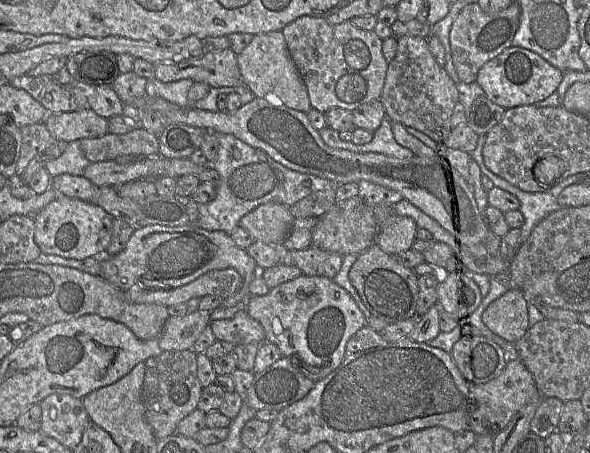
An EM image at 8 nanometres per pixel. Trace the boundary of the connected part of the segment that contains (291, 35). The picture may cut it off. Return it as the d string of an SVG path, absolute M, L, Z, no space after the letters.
M300 16L287 24L283 33L288 51L307 87L312 108L325 113L332 108L353 111L362 104L379 100L385 82L388 61L382 53L381 39L373 30L363 30L350 21L330 24L323 17Z

